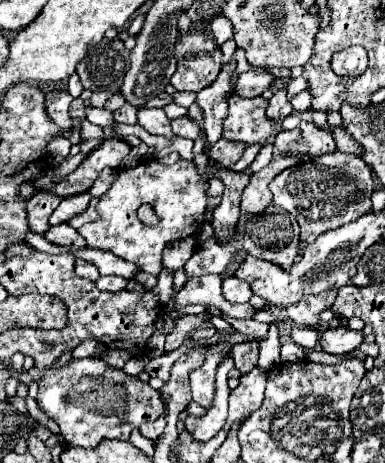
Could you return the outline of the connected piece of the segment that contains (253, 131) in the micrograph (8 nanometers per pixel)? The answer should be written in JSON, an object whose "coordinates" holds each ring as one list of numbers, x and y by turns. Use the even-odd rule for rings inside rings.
{"coordinates":[[230,94,228,116,224,118,224,138,232,142,244,142,246,146,266,146,272,136,272,122,266,116,268,102,258,98,240,98]]}

